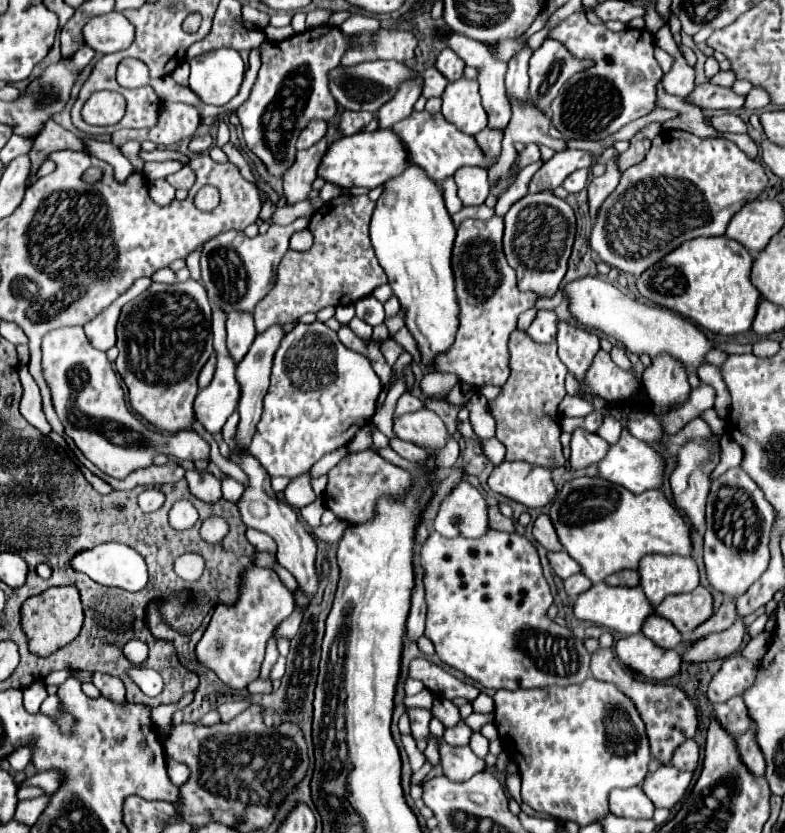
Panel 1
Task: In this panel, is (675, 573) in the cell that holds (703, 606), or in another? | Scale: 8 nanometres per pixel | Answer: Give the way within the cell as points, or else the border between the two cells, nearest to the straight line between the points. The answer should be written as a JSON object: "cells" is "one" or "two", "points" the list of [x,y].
{"cells":"two","points":[[656,607],[666,597],[692,592],[700,585]]}

